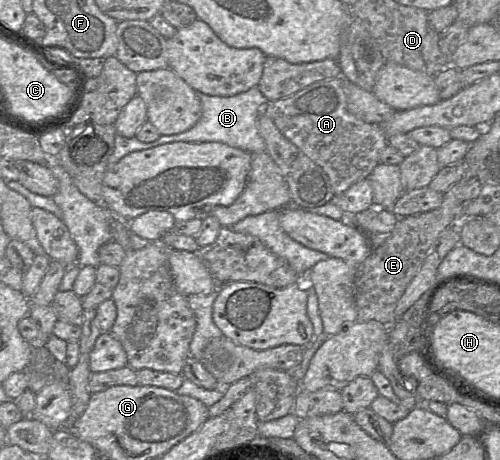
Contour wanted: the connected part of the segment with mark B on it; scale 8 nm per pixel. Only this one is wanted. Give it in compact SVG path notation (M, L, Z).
M257 86L246 92L229 96L210 96L197 92L201 101L202 115L200 120L190 129L174 135L161 135L157 140L149 143L141 142L136 137L126 138L119 134L115 136L114 150L108 159L110 166L116 164L127 154L150 149L170 142L221 142L228 146L245 150L249 153L265 152L266 146L258 129L258 117L264 113L267 98L261 93Z

